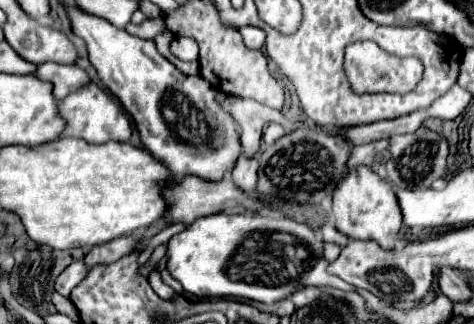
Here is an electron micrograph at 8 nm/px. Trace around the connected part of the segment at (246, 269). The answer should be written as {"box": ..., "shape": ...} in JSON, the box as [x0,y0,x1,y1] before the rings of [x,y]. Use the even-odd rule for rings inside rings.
{"box":[168,214,348,304],"shape":[[[212,214],[212,216],[204,216],[204,218],[194,220],[194,224],[190,224],[184,232],[176,234],[168,242],[168,258],[170,258],[168,260],[168,270],[182,284],[182,288],[188,294],[194,294],[194,296],[200,296],[200,298],[228,298],[228,296],[234,296],[234,298],[246,298],[246,300],[256,300],[256,302],[264,302],[264,304],[274,304],[278,300],[288,298],[290,294],[294,294],[296,290],[300,290],[304,286],[316,286],[316,288],[320,288],[320,286],[340,286],[340,288],[348,286],[340,278],[336,278],[328,272],[328,260],[324,260],[322,252],[324,252],[322,238],[312,228],[308,228],[306,224],[292,222],[290,218],[266,218],[266,216],[254,216],[254,214]]]}

